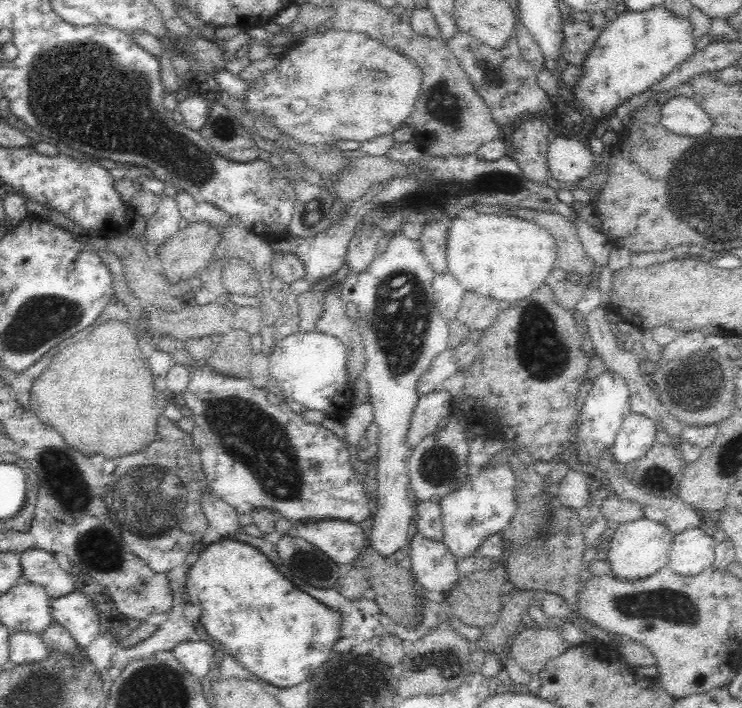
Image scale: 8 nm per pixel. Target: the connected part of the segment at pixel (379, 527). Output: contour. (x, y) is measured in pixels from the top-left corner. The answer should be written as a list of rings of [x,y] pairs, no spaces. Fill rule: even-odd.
[[[400,234],[388,235],[389,243],[380,256],[362,270],[354,273],[345,271],[341,275],[341,283],[338,288],[341,291],[342,300],[354,302],[360,312],[355,323],[361,333],[365,348],[366,366],[362,378],[369,383],[369,402],[372,404],[374,420],[378,427],[378,443],[373,448],[377,453],[377,481],[378,489],[373,495],[374,502],[374,525],[367,531],[367,543],[374,547],[378,553],[390,557],[394,552],[405,544],[410,530],[410,522],[414,516],[414,501],[408,497],[411,489],[408,462],[412,456],[413,448],[406,443],[408,440],[408,428],[413,422],[413,413],[420,400],[417,383],[420,378],[430,369],[432,362],[449,347],[449,328],[451,322],[436,308],[434,291],[431,285],[434,269],[424,255],[424,245],[419,240],[412,240]]]

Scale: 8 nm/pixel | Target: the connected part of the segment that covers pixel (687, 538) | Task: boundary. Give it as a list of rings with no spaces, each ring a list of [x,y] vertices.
[[[698,527],[680,531],[673,538],[667,566],[676,574],[691,577],[711,568],[716,557],[714,539]]]

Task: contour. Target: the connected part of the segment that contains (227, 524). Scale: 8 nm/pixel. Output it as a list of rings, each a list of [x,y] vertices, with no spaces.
[[[210,489],[201,495],[200,504],[210,526],[216,529],[222,537],[241,530],[242,527],[238,525],[237,521],[236,509]]]

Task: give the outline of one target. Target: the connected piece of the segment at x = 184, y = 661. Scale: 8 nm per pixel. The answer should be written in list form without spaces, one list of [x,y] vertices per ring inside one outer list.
[[[193,637],[190,640],[176,643],[171,648],[171,653],[186,671],[202,676],[211,669],[211,665],[216,660],[214,656],[218,656],[214,648],[216,648],[215,645]]]

